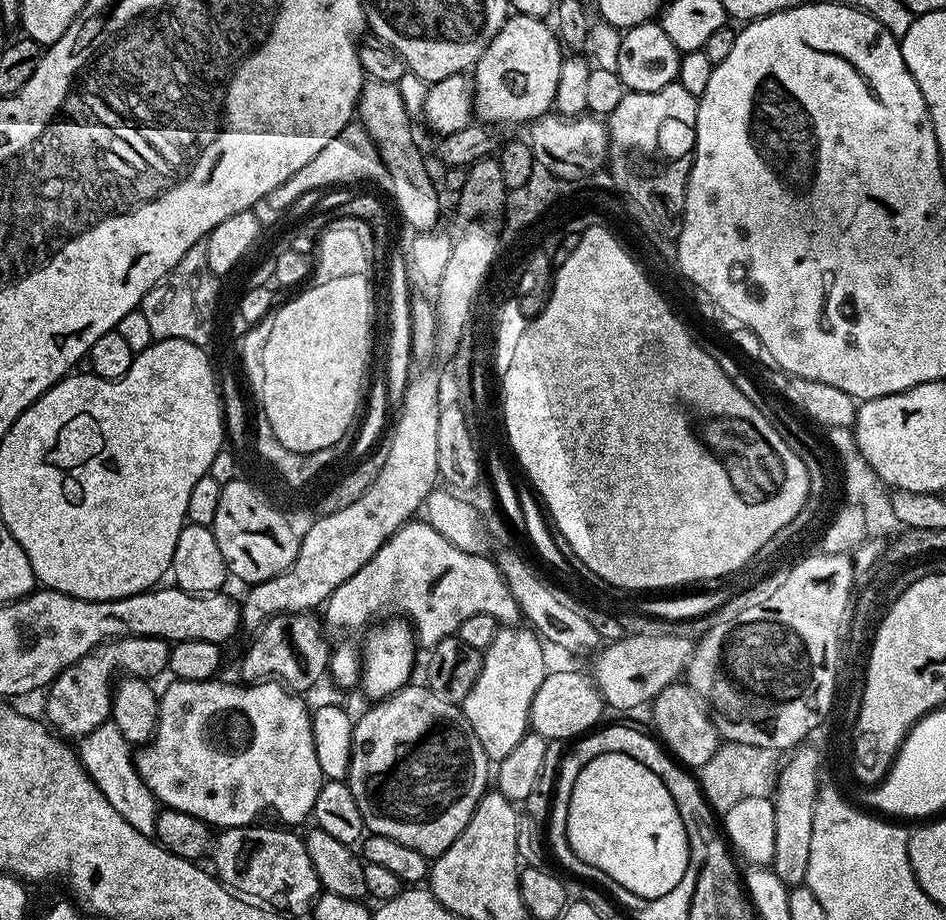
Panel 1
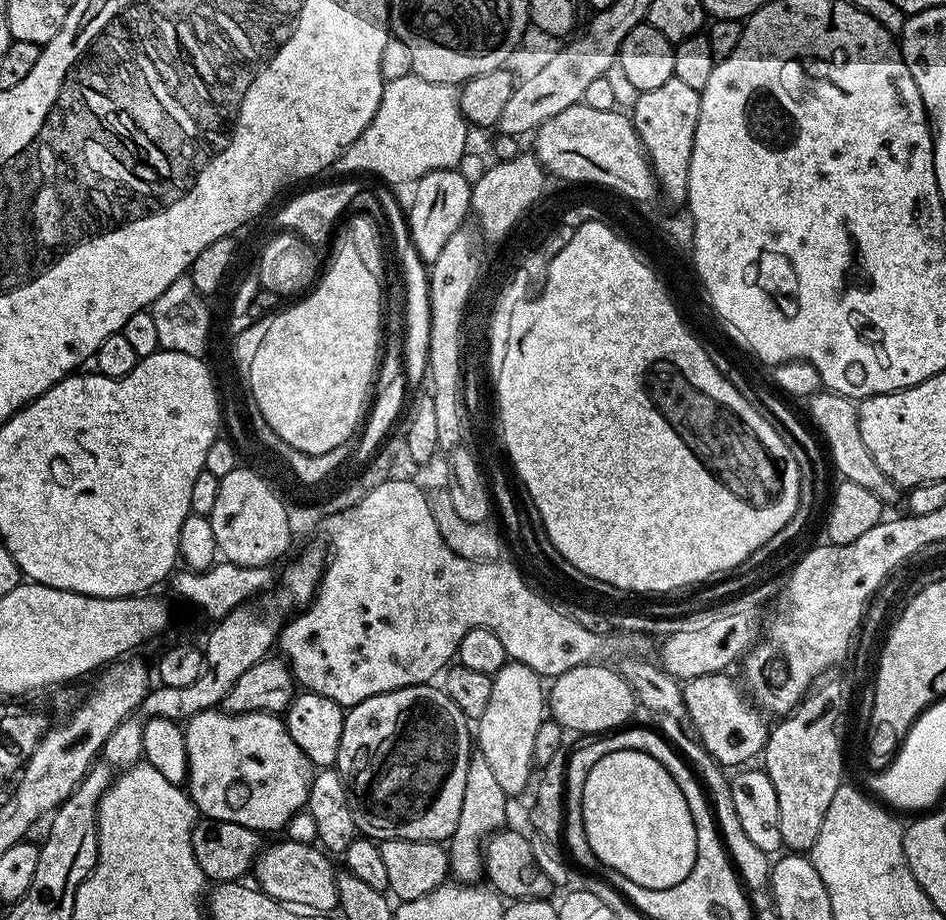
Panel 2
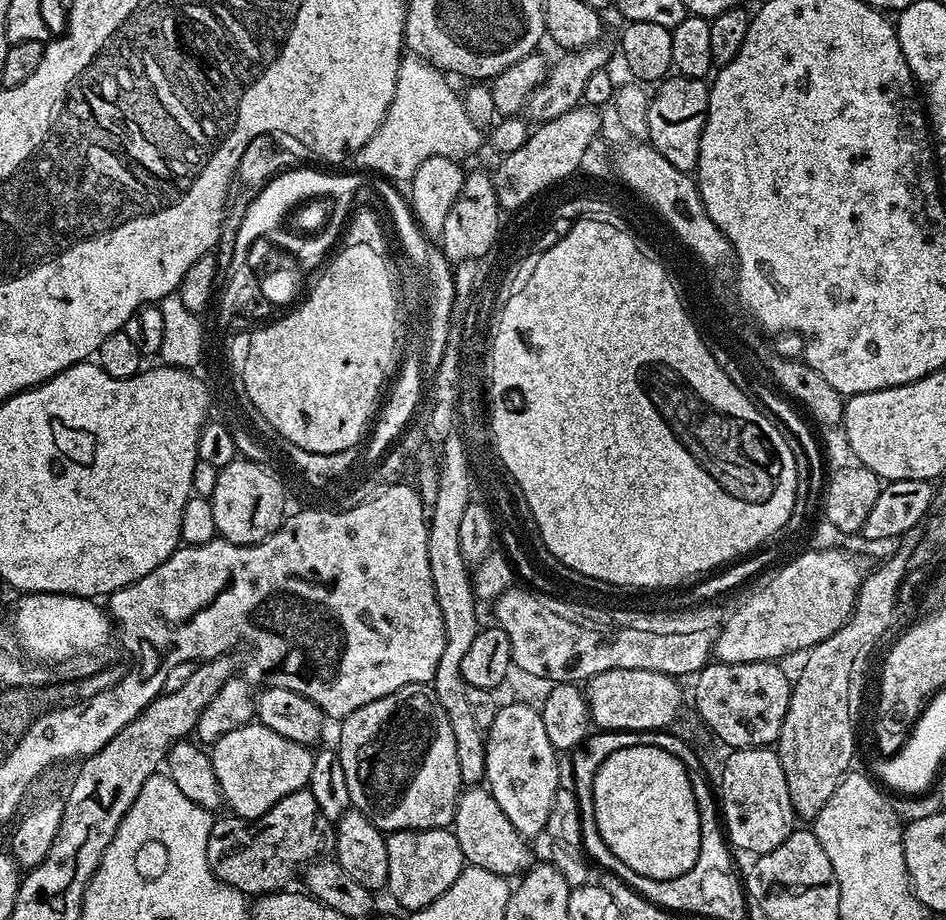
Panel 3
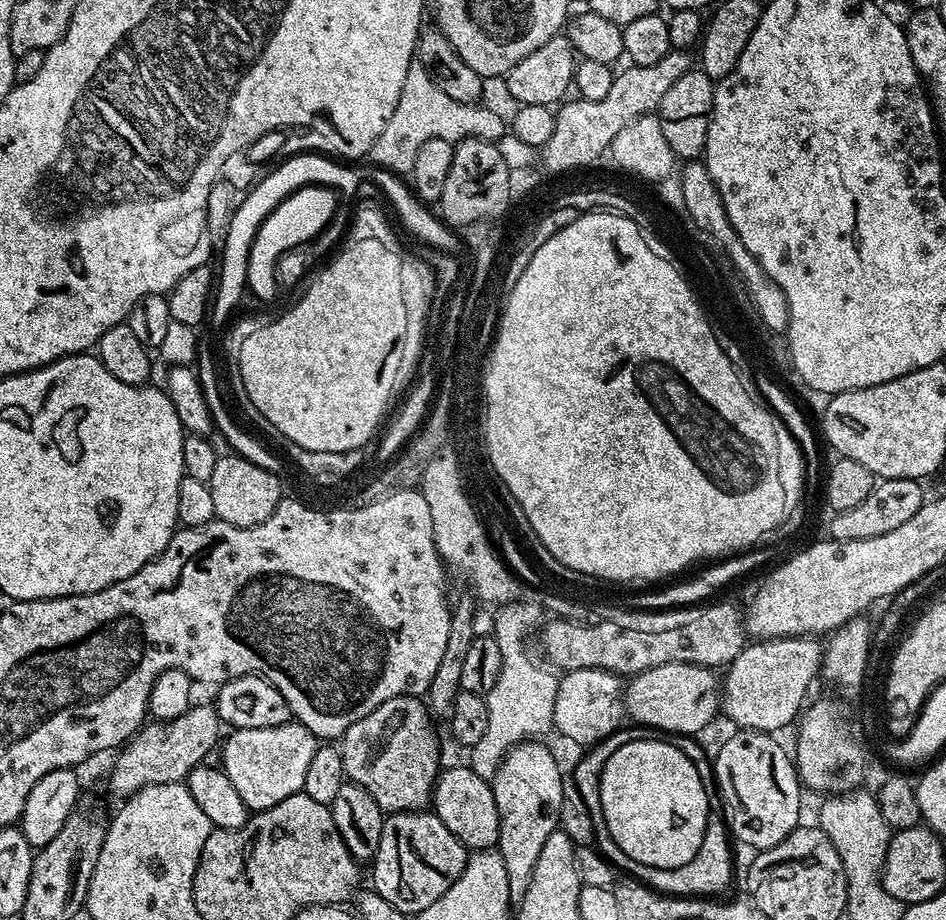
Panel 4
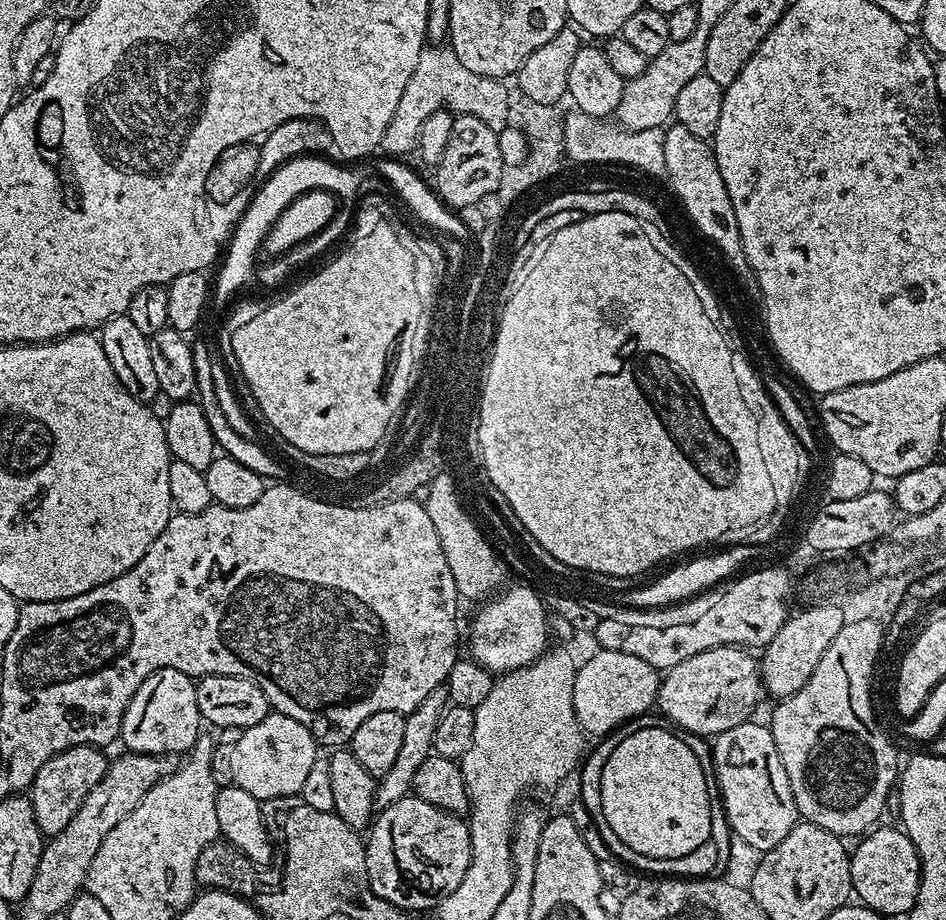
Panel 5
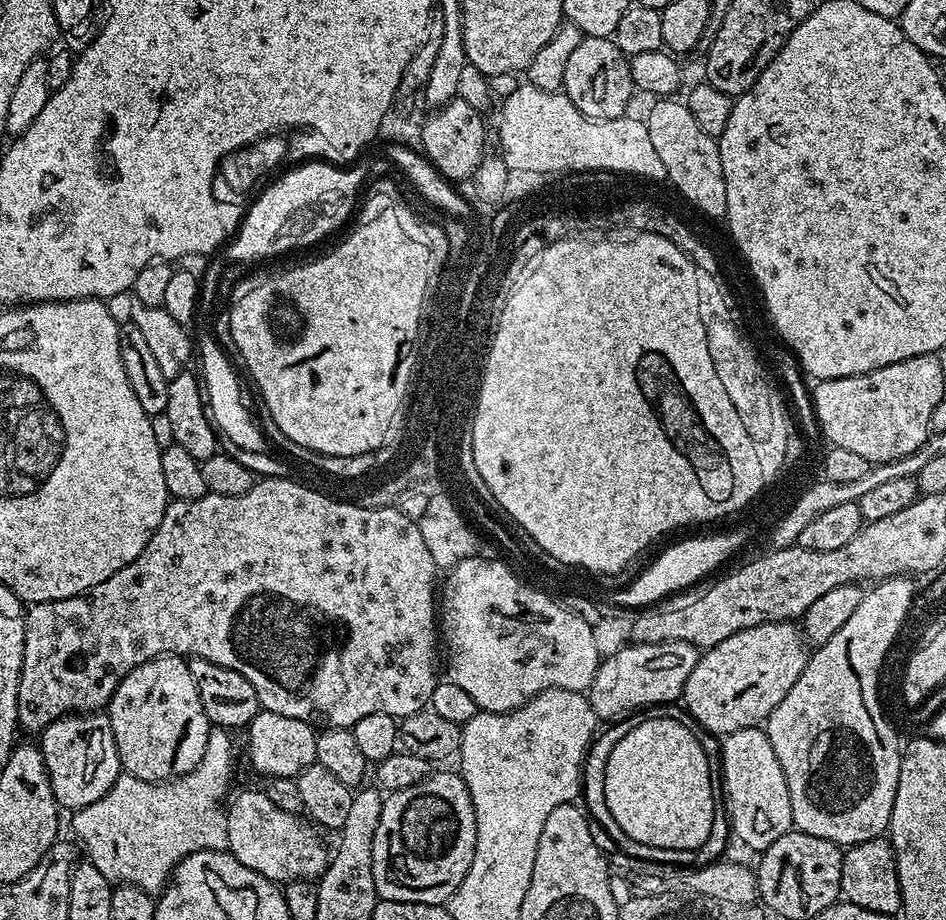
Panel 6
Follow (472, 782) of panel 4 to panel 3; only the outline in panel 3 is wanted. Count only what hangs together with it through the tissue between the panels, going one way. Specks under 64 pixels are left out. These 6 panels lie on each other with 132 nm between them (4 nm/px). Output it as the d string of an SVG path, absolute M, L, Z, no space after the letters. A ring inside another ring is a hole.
M468 786L461 791L456 799L456 813L451 827L458 838L458 846L462 846L465 861L471 867L490 870L490 874L505 878L516 878L527 872L534 863L532 852L528 849L529 841L520 836L514 826L510 826L510 818L502 814L502 806L494 802L487 787Z

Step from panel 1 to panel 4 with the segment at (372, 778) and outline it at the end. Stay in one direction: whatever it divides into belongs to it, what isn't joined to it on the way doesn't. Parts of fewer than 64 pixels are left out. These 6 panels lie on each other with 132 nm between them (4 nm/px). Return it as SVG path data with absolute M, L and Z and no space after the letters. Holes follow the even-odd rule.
M395 696L390 702L382 702L366 718L358 718L354 726L350 726L339 741L345 777L351 783L362 786L374 802L386 814L394 812L419 812L429 807L432 791L436 789L436 779L442 771L440 764L440 744L436 741L434 717L428 705L418 696Z

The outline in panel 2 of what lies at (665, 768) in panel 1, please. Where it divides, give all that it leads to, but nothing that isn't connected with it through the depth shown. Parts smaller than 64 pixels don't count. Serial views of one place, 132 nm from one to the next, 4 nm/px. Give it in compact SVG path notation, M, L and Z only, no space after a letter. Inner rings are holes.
M625 726L611 734L589 739L592 741L582 745L581 748L573 747L571 749L568 757L568 769L564 775L564 838L562 844L565 849L569 848L571 844L584 844L588 840L582 822L582 790L586 782L586 774L590 774L590 769L593 768L594 762L598 762L598 758L606 758L606 754L614 754L618 750L645 752L650 754L650 758L658 758L658 762L662 762L662 766L666 766L666 770L670 770L670 778L674 778L674 782L678 782L678 790L682 790L682 798L686 798L686 802L690 806L690 814L694 818L696 827L696 836L712 836L712 832L718 827L717 817L712 815L710 797L692 765L673 748L665 736L660 735L655 727L632 727Z

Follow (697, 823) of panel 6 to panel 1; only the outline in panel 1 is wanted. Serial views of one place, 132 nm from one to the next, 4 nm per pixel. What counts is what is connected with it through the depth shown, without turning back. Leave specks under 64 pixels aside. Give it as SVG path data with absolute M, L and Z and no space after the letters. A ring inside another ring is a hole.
M602 754L582 766L582 774L578 774L570 794L566 838L582 862L598 866L602 874L610 876L615 887L633 891L645 902L670 894L682 882L682 874L686 874L688 839L682 814L678 814L678 806L674 806L674 798L670 798L662 778L626 754Z

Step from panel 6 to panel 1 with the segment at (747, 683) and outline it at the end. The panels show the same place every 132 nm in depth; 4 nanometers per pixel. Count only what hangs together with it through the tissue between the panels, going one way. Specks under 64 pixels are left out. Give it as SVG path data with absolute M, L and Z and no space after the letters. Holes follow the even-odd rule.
M549 671L542 686L538 686L538 694L534 694L534 702L528 711L528 722L531 731L548 741L572 742L593 731L601 723L600 715L603 712L606 712L604 699L585 673L583 676L580 672Z

